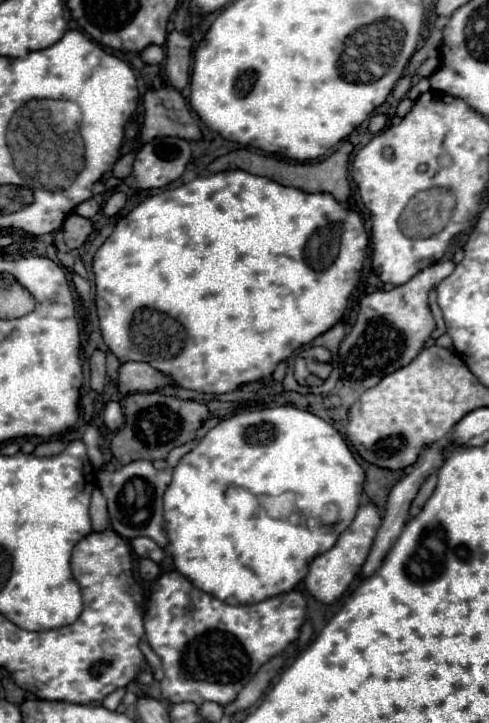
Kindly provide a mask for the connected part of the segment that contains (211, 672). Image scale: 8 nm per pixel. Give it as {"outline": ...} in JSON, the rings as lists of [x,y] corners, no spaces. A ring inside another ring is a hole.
{"outline":[[[169,571],[169,573],[163,573],[155,587],[153,587],[153,593],[151,593],[151,599],[149,599],[149,611],[145,613],[145,635],[147,635],[147,643],[151,645],[151,649],[159,655],[161,659],[161,665],[163,665],[163,673],[165,673],[165,679],[161,681],[161,689],[163,685],[175,685],[175,703],[185,703],[185,701],[191,701],[195,705],[201,705],[205,701],[215,701],[215,703],[231,703],[239,691],[253,679],[253,675],[259,671],[261,665],[265,665],[269,659],[281,655],[297,637],[299,637],[299,631],[301,631],[301,625],[303,625],[303,619],[305,619],[305,597],[299,593],[299,591],[291,591],[291,593],[285,593],[285,595],[279,595],[279,597],[273,597],[273,599],[267,599],[263,603],[257,603],[257,605],[227,605],[207,593],[203,593],[201,589],[197,589],[189,579],[185,579],[181,573],[177,571]]]}

